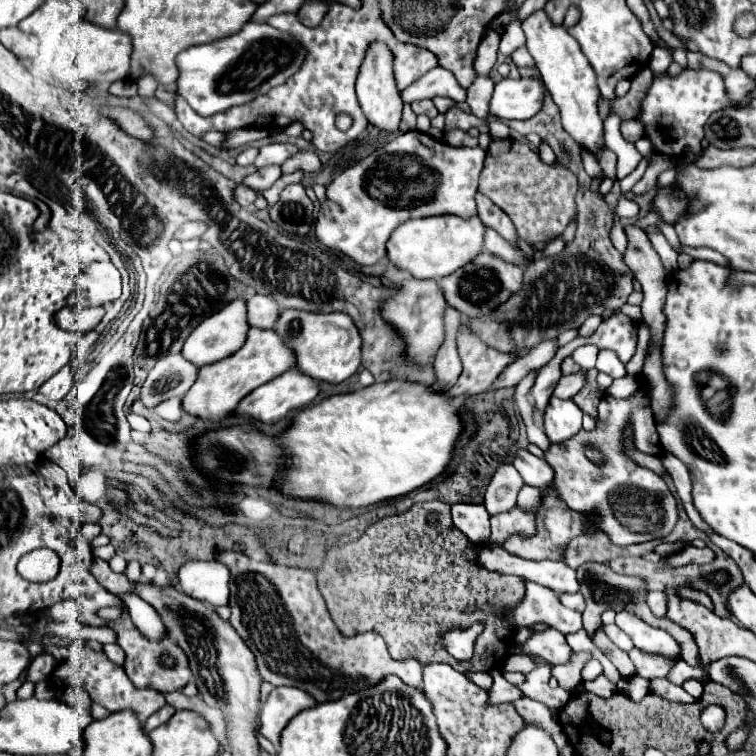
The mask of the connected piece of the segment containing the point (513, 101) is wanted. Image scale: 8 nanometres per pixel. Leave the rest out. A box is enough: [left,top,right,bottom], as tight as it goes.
[489,78,543,120]

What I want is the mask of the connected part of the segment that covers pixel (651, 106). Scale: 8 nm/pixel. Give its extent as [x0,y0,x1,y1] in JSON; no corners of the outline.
[639,70,733,158]

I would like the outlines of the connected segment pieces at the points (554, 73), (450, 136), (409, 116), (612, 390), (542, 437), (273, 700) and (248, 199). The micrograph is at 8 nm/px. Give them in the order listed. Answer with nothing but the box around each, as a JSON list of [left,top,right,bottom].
[[523,10,603,154],[443,130,477,146],[401,104,415,132],[609,376,637,398],[517,372,551,452],[261,688,317,746],[233,184,257,206]]

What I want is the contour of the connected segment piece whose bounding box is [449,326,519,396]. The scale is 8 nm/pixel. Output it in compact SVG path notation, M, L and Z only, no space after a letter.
M465 326L457 334L457 348L463 362L463 372L457 380L457 384L449 390L451 396L461 394L479 394L487 390L497 376L513 362L519 354L501 354L489 346L485 346L475 334L471 334Z

